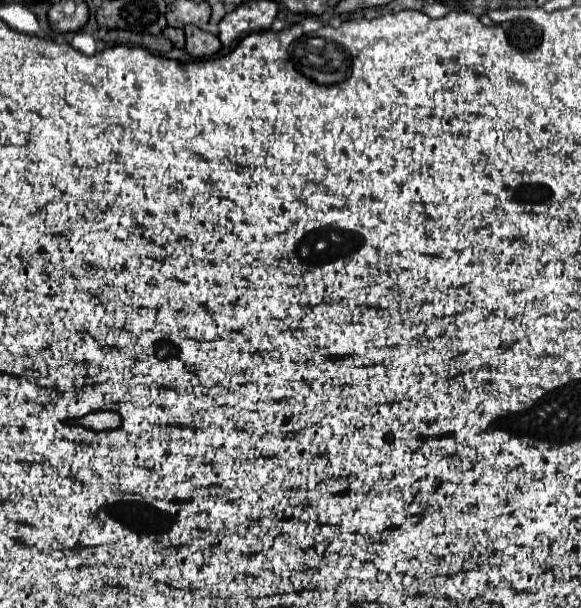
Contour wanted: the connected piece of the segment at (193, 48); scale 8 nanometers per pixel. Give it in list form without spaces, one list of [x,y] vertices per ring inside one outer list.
[[[184,27],[186,31],[186,51],[192,59],[204,59],[204,57],[212,57],[222,49],[222,43],[216,35],[206,33],[198,27]]]

